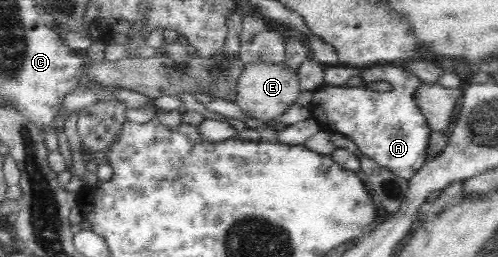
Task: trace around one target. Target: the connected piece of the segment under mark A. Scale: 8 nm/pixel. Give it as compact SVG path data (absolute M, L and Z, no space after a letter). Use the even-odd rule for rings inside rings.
M402 64L365 68L361 77L364 80L363 87L325 85L314 91L310 116L316 119L323 129L348 136L362 156L387 168L392 175L407 182L420 172L420 168L427 161L431 128L415 99L416 91L423 82L407 68L403 68ZM372 82L388 82L392 88L386 92L370 90L366 84Z

